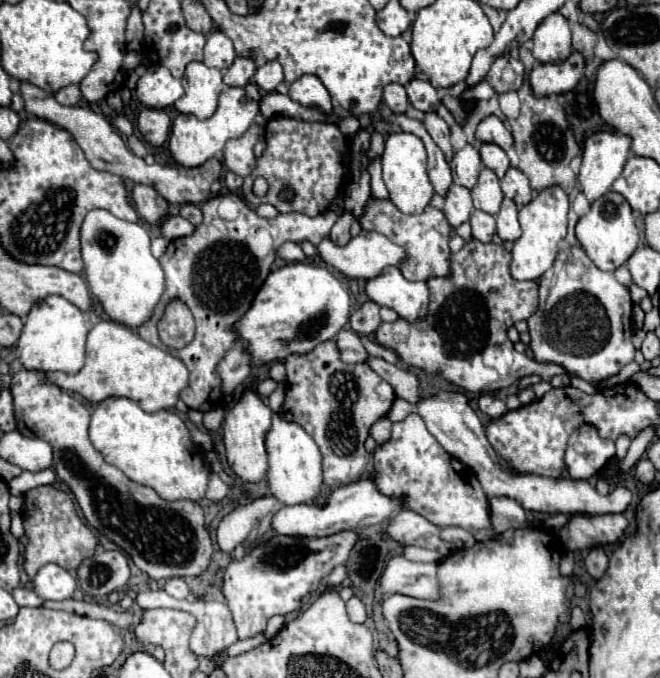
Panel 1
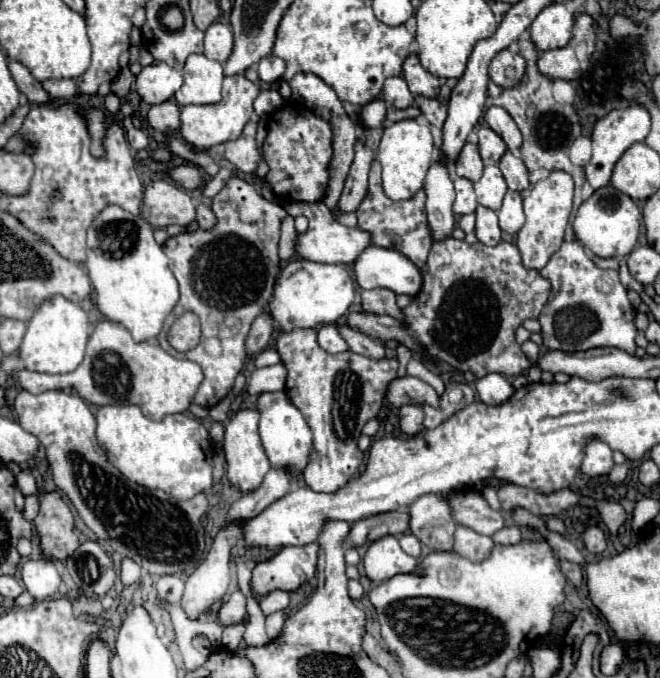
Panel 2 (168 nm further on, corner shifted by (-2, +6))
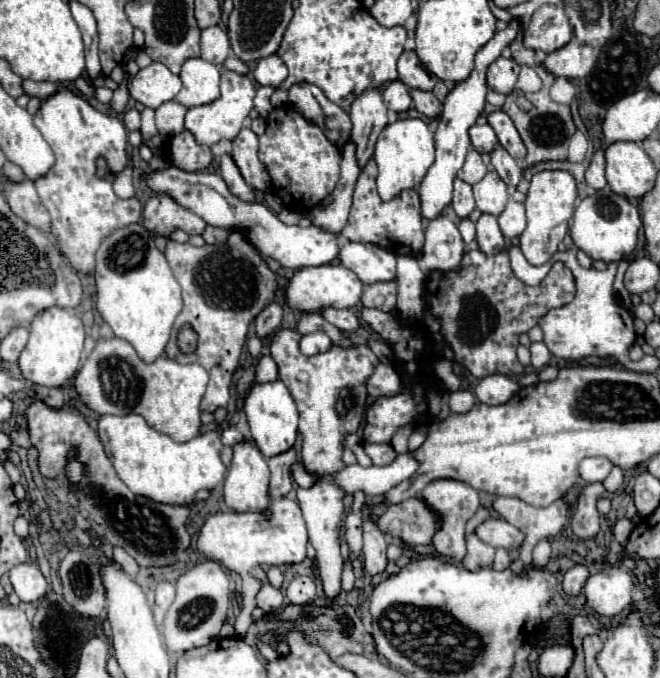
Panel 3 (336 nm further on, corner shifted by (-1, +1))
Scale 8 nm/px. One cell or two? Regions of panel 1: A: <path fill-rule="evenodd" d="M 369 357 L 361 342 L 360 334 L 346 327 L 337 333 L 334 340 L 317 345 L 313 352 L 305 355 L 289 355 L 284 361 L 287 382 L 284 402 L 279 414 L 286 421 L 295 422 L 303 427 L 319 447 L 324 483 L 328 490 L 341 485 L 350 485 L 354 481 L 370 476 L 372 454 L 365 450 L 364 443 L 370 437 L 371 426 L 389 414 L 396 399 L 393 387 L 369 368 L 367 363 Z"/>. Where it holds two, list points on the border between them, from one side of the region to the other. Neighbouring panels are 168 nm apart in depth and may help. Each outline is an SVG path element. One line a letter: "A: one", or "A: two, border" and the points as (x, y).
A: two, border (335, 339), (337, 352), (344, 362), (366, 363)

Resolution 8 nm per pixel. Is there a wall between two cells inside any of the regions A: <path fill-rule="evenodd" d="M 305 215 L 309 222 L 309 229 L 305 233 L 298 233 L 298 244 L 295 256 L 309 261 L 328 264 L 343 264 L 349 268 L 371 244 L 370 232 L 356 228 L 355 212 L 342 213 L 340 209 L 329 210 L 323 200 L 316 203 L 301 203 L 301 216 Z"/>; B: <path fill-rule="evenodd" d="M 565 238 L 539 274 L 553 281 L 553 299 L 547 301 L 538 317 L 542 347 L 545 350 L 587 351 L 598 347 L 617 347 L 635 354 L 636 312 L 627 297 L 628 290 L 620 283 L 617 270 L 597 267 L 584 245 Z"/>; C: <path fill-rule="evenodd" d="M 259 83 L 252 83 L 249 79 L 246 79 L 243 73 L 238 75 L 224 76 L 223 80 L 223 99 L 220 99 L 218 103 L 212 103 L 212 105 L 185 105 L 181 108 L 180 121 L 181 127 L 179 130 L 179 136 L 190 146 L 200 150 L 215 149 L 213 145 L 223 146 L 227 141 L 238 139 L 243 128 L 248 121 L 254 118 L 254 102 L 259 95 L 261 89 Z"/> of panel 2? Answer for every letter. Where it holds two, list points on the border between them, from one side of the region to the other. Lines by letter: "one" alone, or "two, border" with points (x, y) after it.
A: two, border (332, 210), (337, 221), (355, 228)
B: one
C: one

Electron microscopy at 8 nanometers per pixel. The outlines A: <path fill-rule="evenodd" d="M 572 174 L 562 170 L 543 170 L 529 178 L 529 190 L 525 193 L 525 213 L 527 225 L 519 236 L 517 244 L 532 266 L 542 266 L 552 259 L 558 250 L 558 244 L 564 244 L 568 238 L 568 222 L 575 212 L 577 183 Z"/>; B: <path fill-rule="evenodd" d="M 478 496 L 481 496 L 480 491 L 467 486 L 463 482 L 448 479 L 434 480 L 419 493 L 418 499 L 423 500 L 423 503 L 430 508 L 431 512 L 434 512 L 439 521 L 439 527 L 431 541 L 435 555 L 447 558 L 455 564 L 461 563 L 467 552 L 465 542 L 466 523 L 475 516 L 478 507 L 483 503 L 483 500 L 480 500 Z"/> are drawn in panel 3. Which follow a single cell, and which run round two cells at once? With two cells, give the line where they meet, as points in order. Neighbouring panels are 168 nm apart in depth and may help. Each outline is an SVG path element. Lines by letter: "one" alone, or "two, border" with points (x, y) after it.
A: one
B: one

